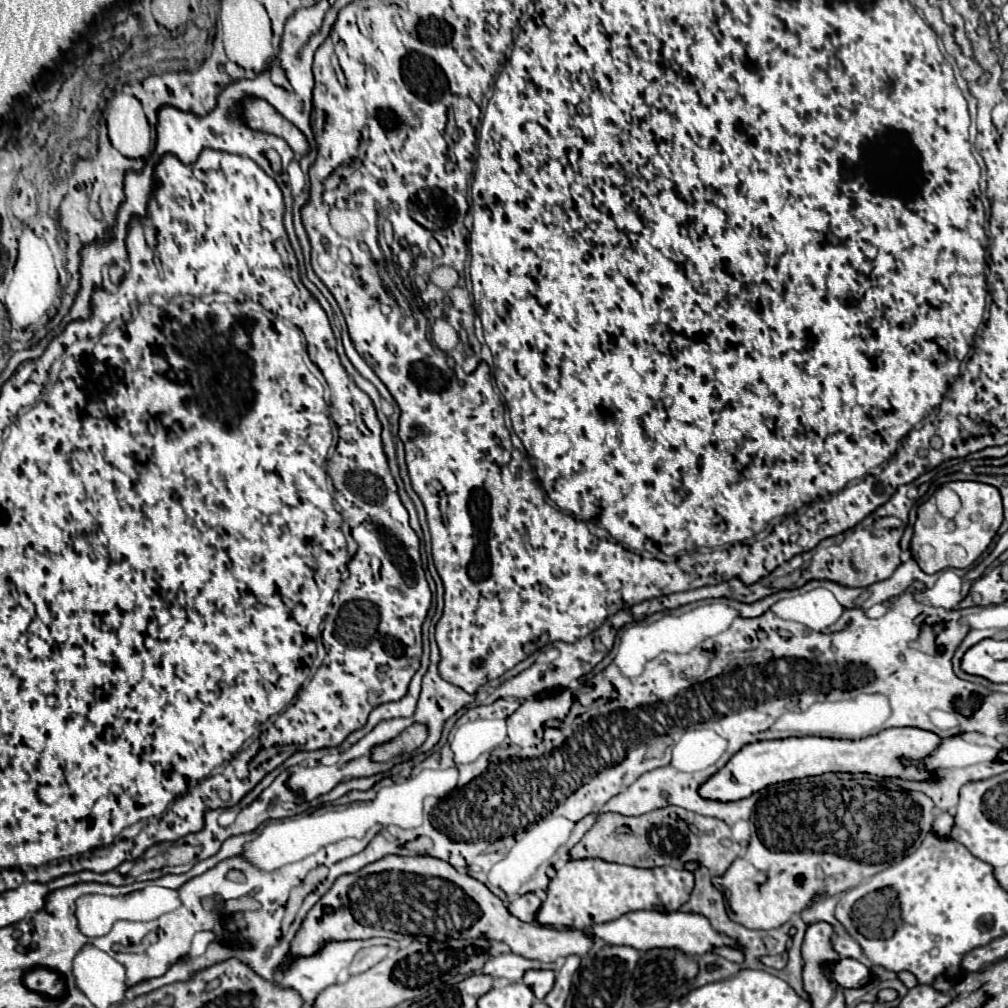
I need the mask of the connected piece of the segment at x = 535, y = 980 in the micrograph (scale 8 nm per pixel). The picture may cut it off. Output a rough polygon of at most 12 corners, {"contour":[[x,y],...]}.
{"contour":[[528,971],[524,983],[538,999],[554,987],[554,971]]}

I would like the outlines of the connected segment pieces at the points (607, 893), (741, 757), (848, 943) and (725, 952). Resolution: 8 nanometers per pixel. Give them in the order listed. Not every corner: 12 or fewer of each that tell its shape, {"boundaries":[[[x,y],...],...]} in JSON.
{"boundaries":[[[568,861],[542,925],[584,929],[624,913],[678,911],[690,871]],[[916,727],[864,739],[790,737],[742,747],[700,785],[738,801],[822,773],[930,779],[940,737]],[[848,937],[832,939],[840,957],[852,957],[868,965],[868,959],[856,941]],[[724,946],[713,952],[736,963],[744,961],[744,954]]]}

